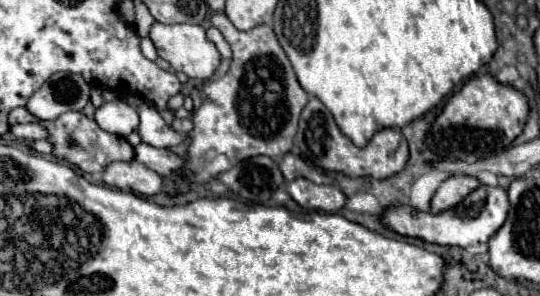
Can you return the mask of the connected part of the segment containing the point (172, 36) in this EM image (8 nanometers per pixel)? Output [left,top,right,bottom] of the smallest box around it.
[151,22,221,82]

